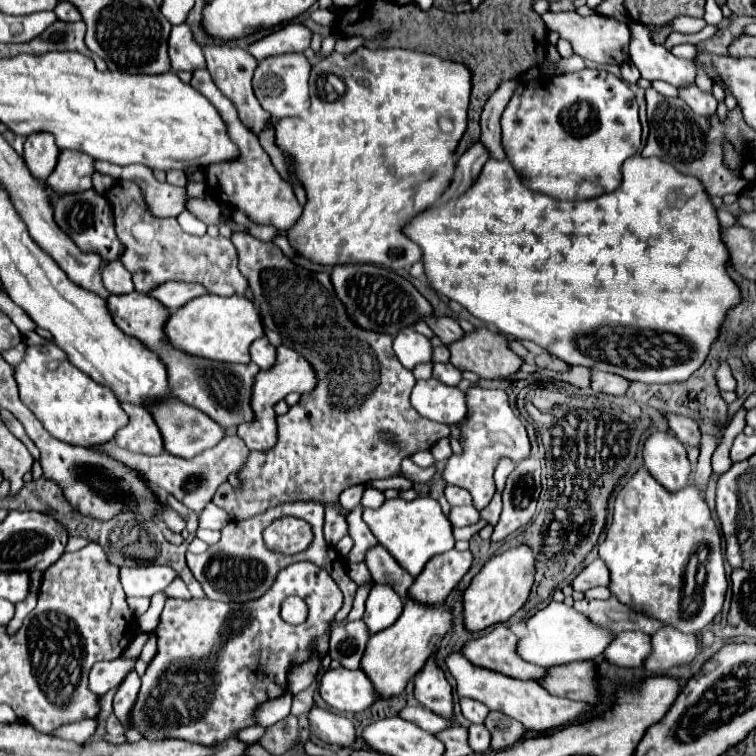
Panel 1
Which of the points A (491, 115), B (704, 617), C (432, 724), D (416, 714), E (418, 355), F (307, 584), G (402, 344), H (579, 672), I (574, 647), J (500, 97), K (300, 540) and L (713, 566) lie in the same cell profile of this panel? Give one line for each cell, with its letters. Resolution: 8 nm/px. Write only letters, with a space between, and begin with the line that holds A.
A J
B L
C D
E G
F
H
I
K

